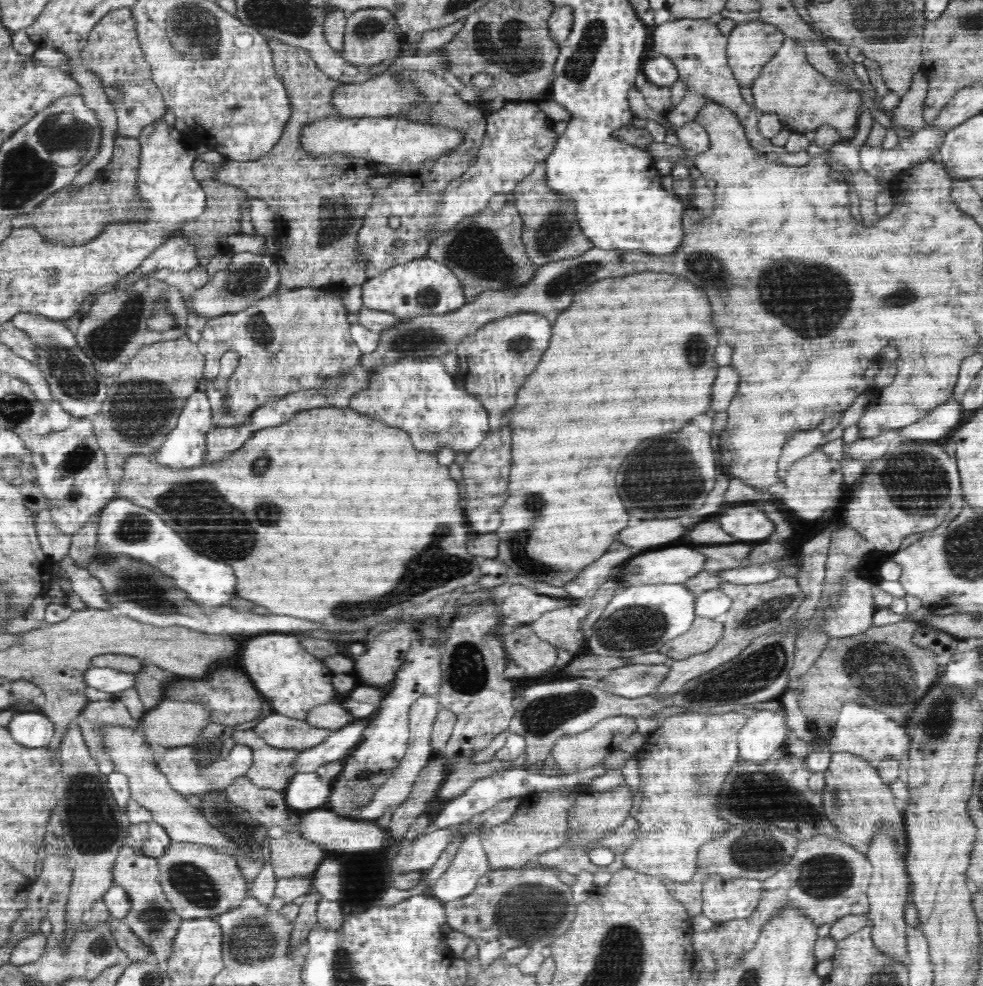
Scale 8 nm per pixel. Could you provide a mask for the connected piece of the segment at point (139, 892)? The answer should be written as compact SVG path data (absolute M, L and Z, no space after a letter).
M125 843L116 857L112 876L114 884L122 886L130 898L131 909L126 913L124 922L129 925L136 937L152 951L149 961L157 964L166 963L173 954L176 932L180 928L183 918L176 914L168 898L164 896L159 881L157 858L136 853L130 845Z

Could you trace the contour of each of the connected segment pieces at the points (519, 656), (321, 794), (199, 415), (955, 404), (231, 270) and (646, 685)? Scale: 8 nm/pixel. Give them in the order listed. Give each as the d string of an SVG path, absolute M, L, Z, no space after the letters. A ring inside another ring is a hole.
M521 623L510 634L500 634L498 637L507 658L514 660L526 677L556 670L557 648L542 640L532 630L531 623Z
M308 772L292 776L282 793L291 809L305 812L328 803L332 788L332 780Z
M194 391L196 394L188 396L186 398L186 404L184 404L184 410L180 412L180 420L178 420L178 426L166 436L164 444L160 446L158 452L152 454L152 462L156 462L158 466L170 466L170 470L176 472L182 472L182 470L196 469L196 466L204 465L204 458L206 458L206 432L212 428L212 412L209 398L206 398L206 394Z
M950 396L946 404L936 406L917 423L899 428L899 435L902 442L906 442L906 440L939 442L947 438L947 434L952 432L952 428L958 427L958 424L964 422L965 418L966 414L961 402Z
M250 252L234 253L224 270L218 271L204 286L196 287L191 296L192 309L209 318L240 312L254 306L257 300L279 292L280 283L282 275L274 256Z
M626 664L601 677L600 685L619 698L644 697L654 694L668 673L668 665Z

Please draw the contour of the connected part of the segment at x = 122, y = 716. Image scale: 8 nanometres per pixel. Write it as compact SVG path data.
M101 700L89 701L84 710L76 718L85 745L93 758L100 759L106 756L107 744L104 744L103 730L108 725L120 726L120 728L136 729L139 722L136 721L122 701Z

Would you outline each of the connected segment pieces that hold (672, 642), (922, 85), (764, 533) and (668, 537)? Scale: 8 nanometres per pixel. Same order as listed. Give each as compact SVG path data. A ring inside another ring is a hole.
M698 616L684 634L670 639L658 651L672 660L684 660L712 650L722 635L723 624L719 620Z
M918 71L912 80L908 92L904 94L899 105L892 110L892 127L894 130L903 128L915 133L926 126L923 118L923 106L928 90L928 81L922 71Z
M740 506L724 510L718 516L718 522L734 538L748 542L764 540L774 532L774 524L762 510L756 510L756 506Z
M680 518L670 520L636 520L628 522L628 526L616 534L616 542L624 546L636 546L636 548L650 548L658 544L672 542L684 534L684 526L680 524Z

